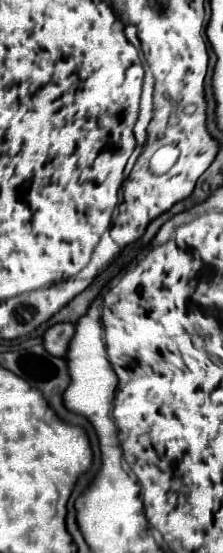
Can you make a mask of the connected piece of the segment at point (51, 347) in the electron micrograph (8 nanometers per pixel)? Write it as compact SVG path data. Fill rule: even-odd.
M70 322L54 324L44 334L44 348L50 354L56 354L56 356L64 358L66 352L68 352L68 346L70 346L72 336L74 336L74 324L70 324Z

